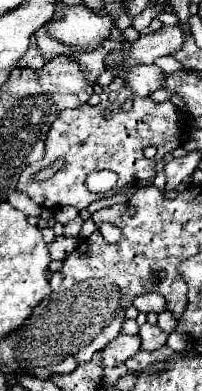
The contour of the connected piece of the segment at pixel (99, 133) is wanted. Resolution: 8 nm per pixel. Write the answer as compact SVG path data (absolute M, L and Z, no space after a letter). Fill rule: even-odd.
M114 78L114 82L102 90L100 98L102 100L96 106L82 104L74 110L64 110L58 114L58 118L54 120L54 124L48 132L46 156L22 172L22 176L16 184L18 192L24 192L36 204L50 208L50 210L60 208L60 206L74 206L78 210L84 210L90 206L90 202L94 202L98 198L114 196L120 188L124 188L128 184L136 184L140 180L150 180L156 176L156 160L144 158L146 146L156 146L160 152L160 158L164 154L176 150L178 146L182 146L182 140L186 138L186 128L182 124L180 112L176 110L176 106L172 102L156 104L150 98L130 96L128 88L120 82L120 78ZM128 98L132 98L132 102L134 102L134 108L130 112L122 110L122 104ZM104 110L110 112L110 118L102 116ZM58 158L66 158L66 166L60 172L56 172L52 178L42 180L42 182L32 178L36 172L50 166ZM94 170L116 172L118 174L116 186L106 194L90 192L86 188L86 176Z

